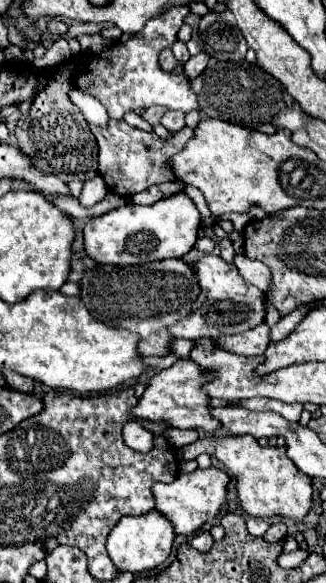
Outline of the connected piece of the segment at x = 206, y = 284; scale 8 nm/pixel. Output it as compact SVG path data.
M208 254L208 256L202 256L200 260L196 260L192 264L192 270L196 270L196 280L200 284L200 296L196 298L196 304L192 304L192 312L184 320L178 320L172 328L168 328L168 332L172 332L174 338L214 338L216 340L222 336L232 336L238 332L252 330L264 322L264 308L262 308L264 292L260 288L256 288L254 284L248 284L240 276L240 272L236 272L234 264L226 264L220 256Z

